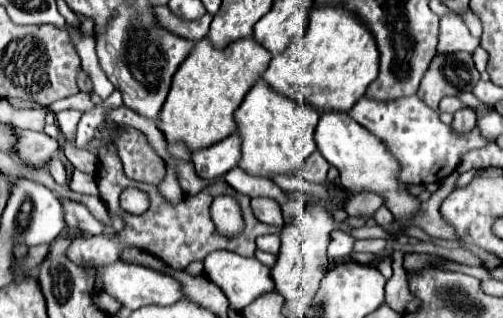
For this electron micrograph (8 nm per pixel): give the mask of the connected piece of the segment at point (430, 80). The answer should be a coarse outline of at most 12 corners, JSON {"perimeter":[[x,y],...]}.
{"perimeter":[[469,53],[435,55],[417,97],[433,111],[445,95],[471,91]]}

